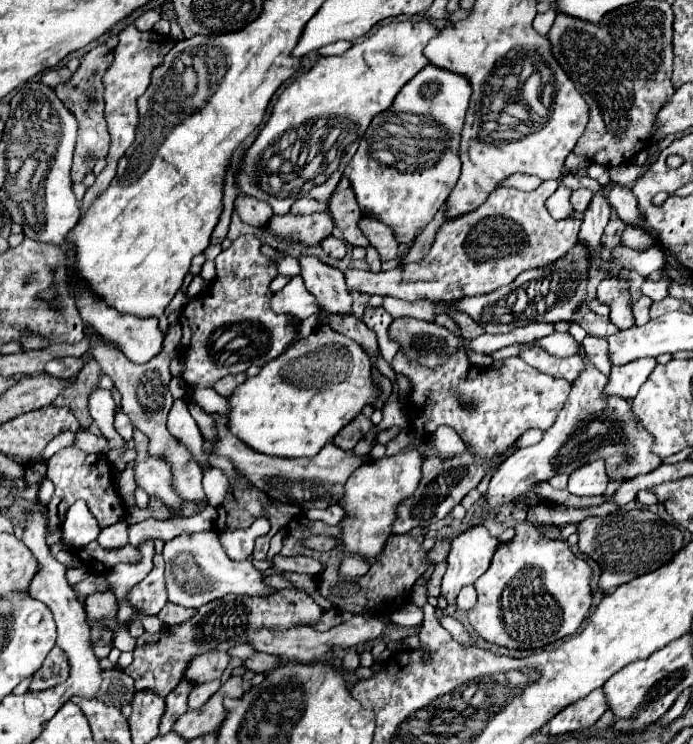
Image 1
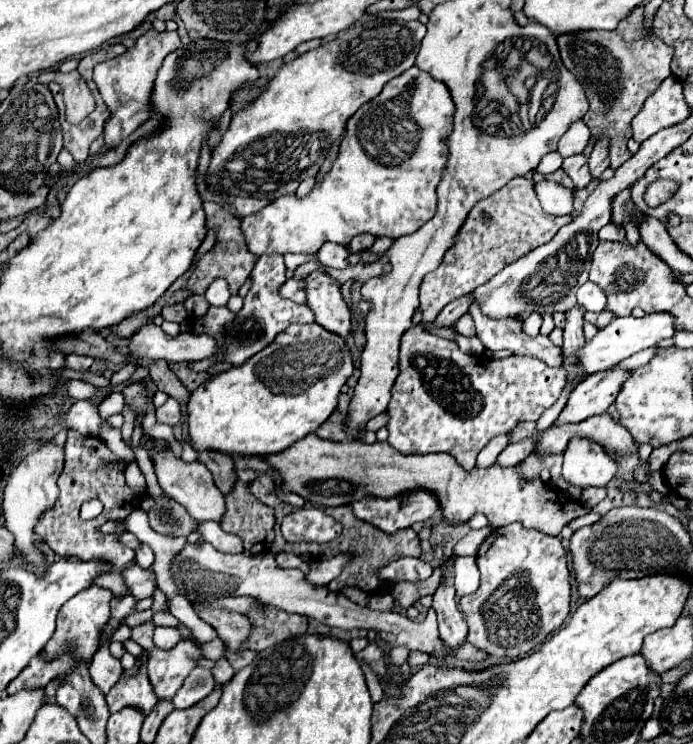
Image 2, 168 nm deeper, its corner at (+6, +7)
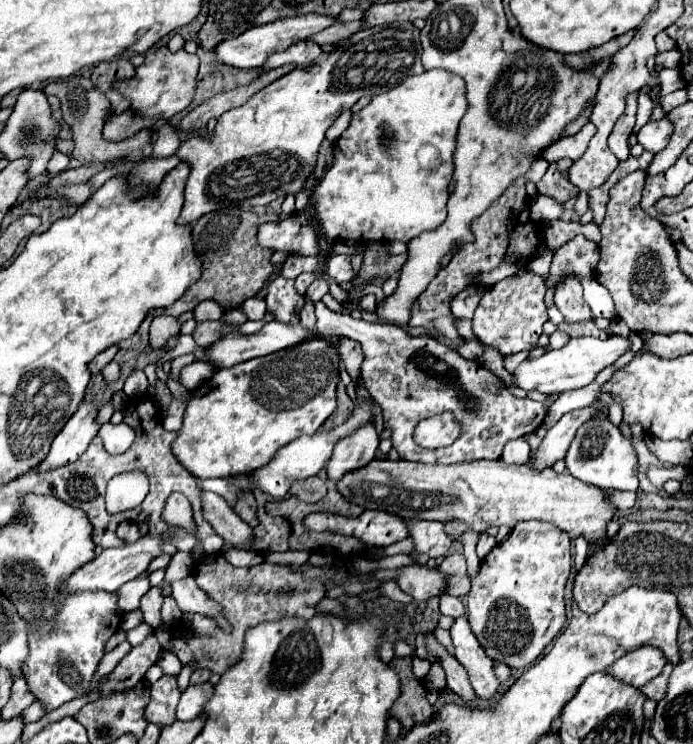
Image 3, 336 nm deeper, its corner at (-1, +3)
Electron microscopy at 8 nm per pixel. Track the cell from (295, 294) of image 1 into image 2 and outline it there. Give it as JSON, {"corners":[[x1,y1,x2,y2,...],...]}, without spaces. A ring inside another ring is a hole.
{"corners":[[286,280,282,286,280,286,280,296,282,298,288,298,296,304,304,304,306,302,306,294,304,294,304,280]]}

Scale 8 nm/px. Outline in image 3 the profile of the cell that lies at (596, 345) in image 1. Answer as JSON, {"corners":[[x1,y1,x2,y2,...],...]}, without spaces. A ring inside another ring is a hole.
{"corners":[[589,320,589,322,575,322,575,324,563,322,559,326,559,330,565,332,565,334,569,334,569,338,579,338,579,336,595,336,595,338,601,338,601,340,607,338,607,334,603,330,599,330,593,324,593,320]]}

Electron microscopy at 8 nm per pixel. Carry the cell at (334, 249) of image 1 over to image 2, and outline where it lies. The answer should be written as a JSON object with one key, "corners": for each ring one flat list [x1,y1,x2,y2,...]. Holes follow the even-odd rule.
{"corners":[[326,242,320,250,318,250,318,262,330,268,346,268,348,266,348,248,336,242]]}

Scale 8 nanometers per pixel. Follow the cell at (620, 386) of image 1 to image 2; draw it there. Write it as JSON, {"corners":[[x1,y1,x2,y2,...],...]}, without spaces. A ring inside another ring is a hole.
{"corners":[[612,368,604,372,594,372,586,380,582,380,574,392,570,394,564,410,560,412,558,420,564,422,580,422,584,418,602,414,618,396,626,378,630,378,632,370]]}

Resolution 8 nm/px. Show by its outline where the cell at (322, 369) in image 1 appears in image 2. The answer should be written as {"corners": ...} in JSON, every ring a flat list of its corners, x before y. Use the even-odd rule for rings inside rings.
{"corners":[[292,324,288,326,288,330,284,330,282,334,276,336,276,340,266,346,264,350,260,350,260,354,256,354,254,358,250,358,248,362,244,362,244,366,234,366,226,372,220,372,218,376,214,376,210,382,202,384,200,388,196,388,192,392,192,398,188,402,188,428,190,428,190,440,192,440,192,448,194,450,218,450,218,452,226,452,226,454,242,454,242,456,266,456,266,454,278,454,284,452,286,448,290,448,292,444,296,444,298,440,302,440,306,434,312,434,318,426,322,426,330,414,338,408,338,396,340,396,340,388,346,384,346,380,352,376,354,372,354,358,352,352,348,348,348,344,344,342,342,336,332,334,328,330,324,330,320,324]]}

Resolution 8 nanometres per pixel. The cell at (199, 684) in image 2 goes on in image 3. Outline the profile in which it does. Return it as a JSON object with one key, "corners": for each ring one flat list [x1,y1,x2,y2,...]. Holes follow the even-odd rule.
{"corners":[[209,682,189,686,181,694,181,700,177,704,177,720,189,722,191,718,197,718,201,714,203,704,211,698,211,694,213,694,213,686]]}

